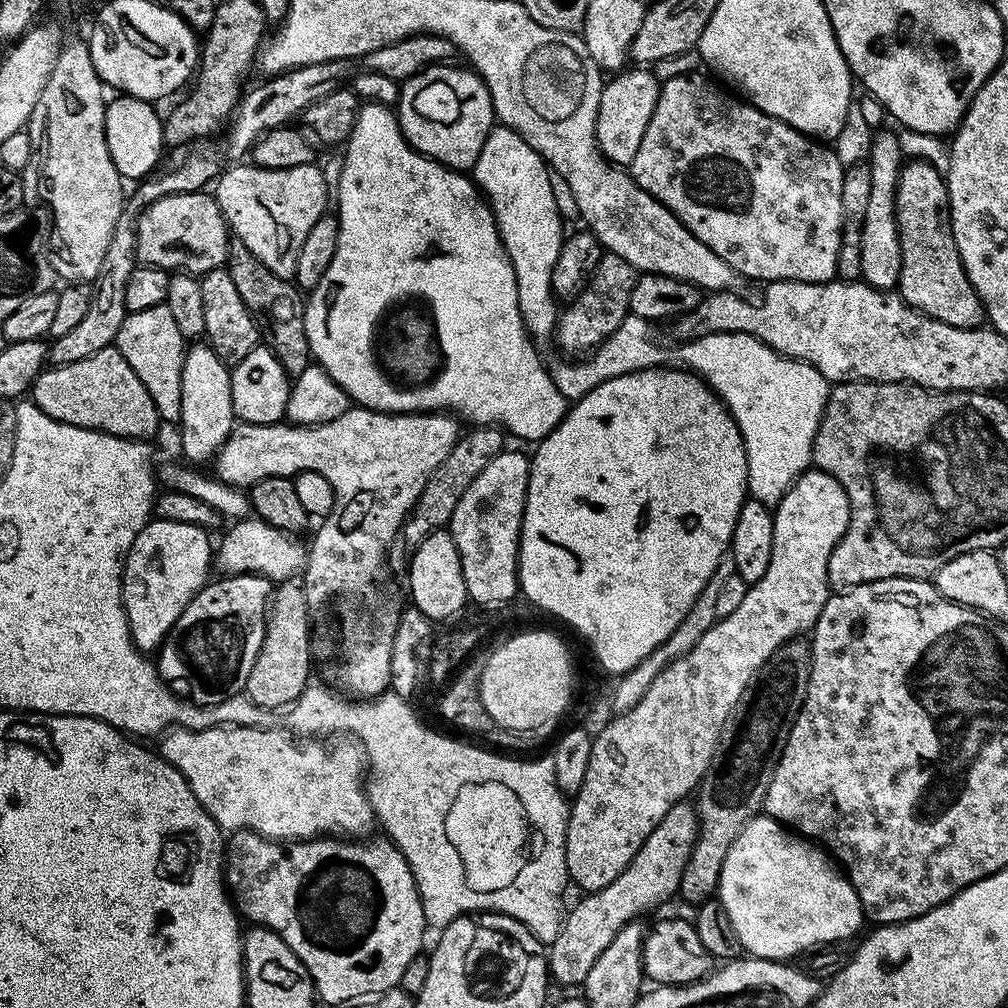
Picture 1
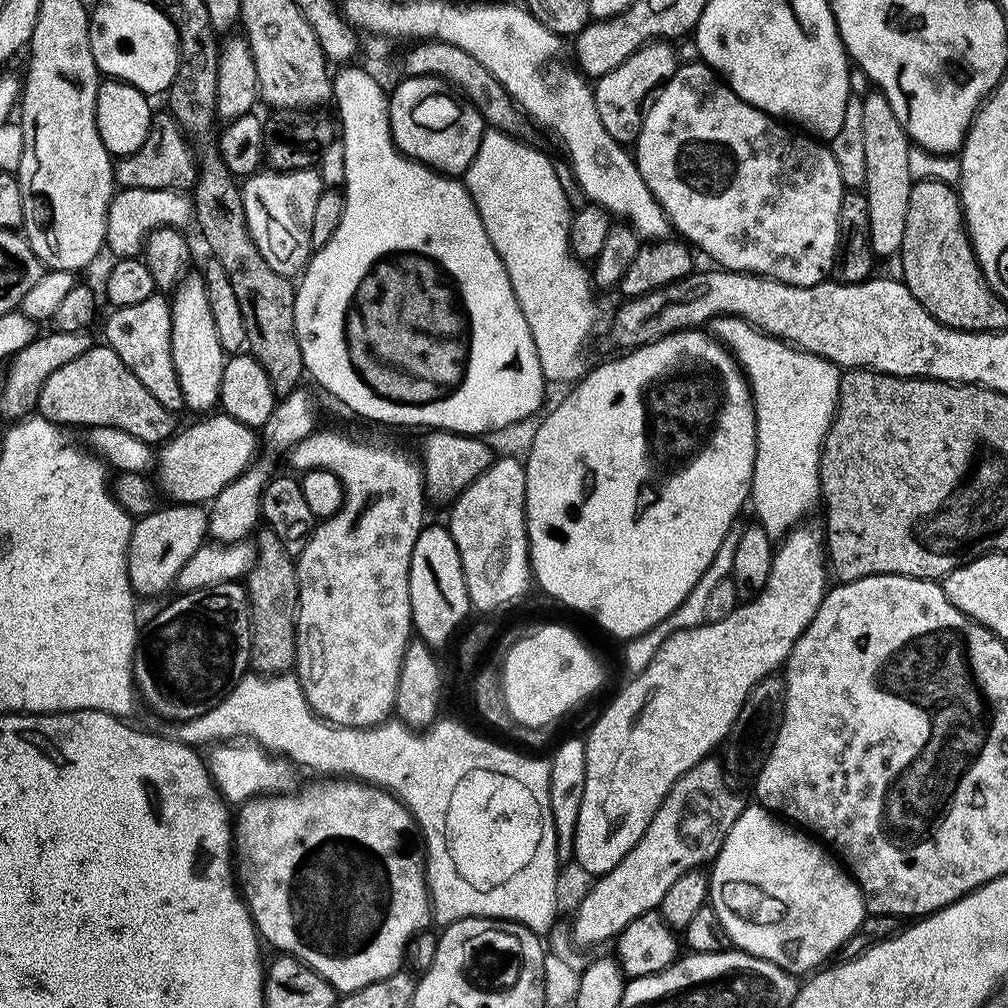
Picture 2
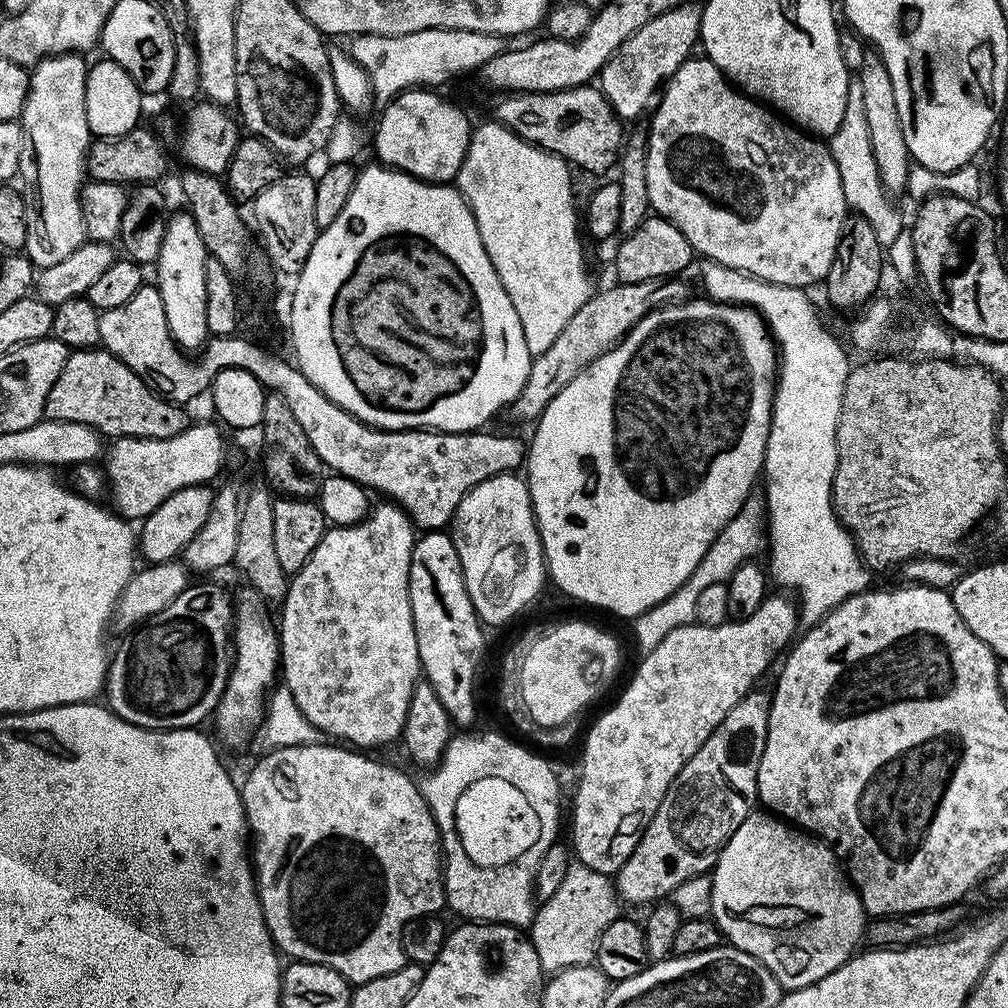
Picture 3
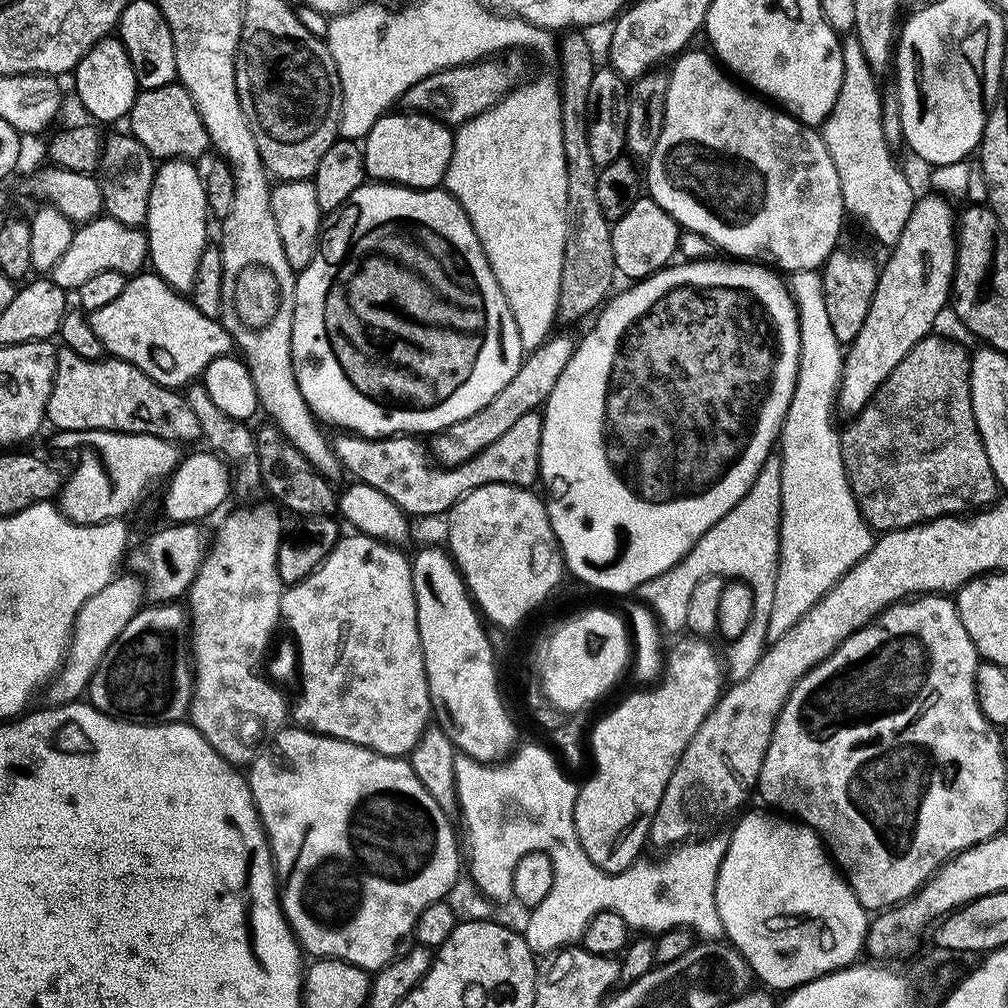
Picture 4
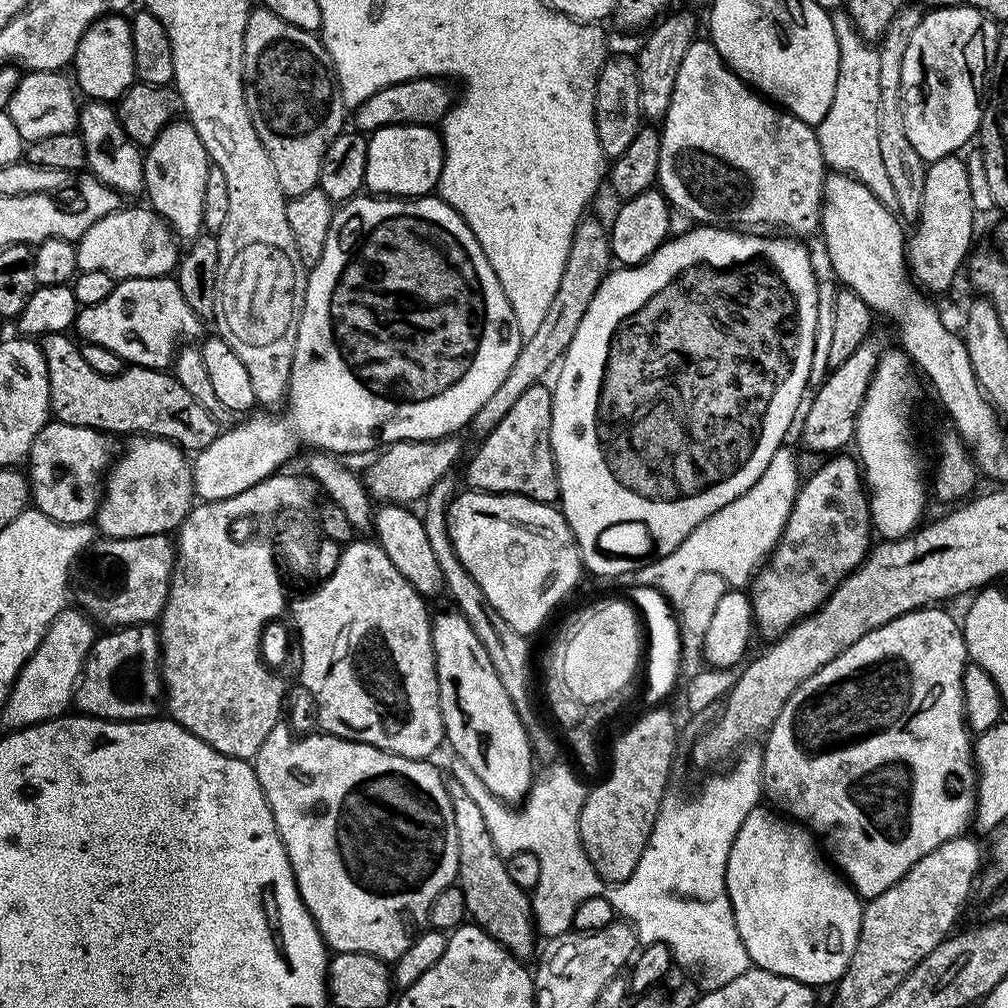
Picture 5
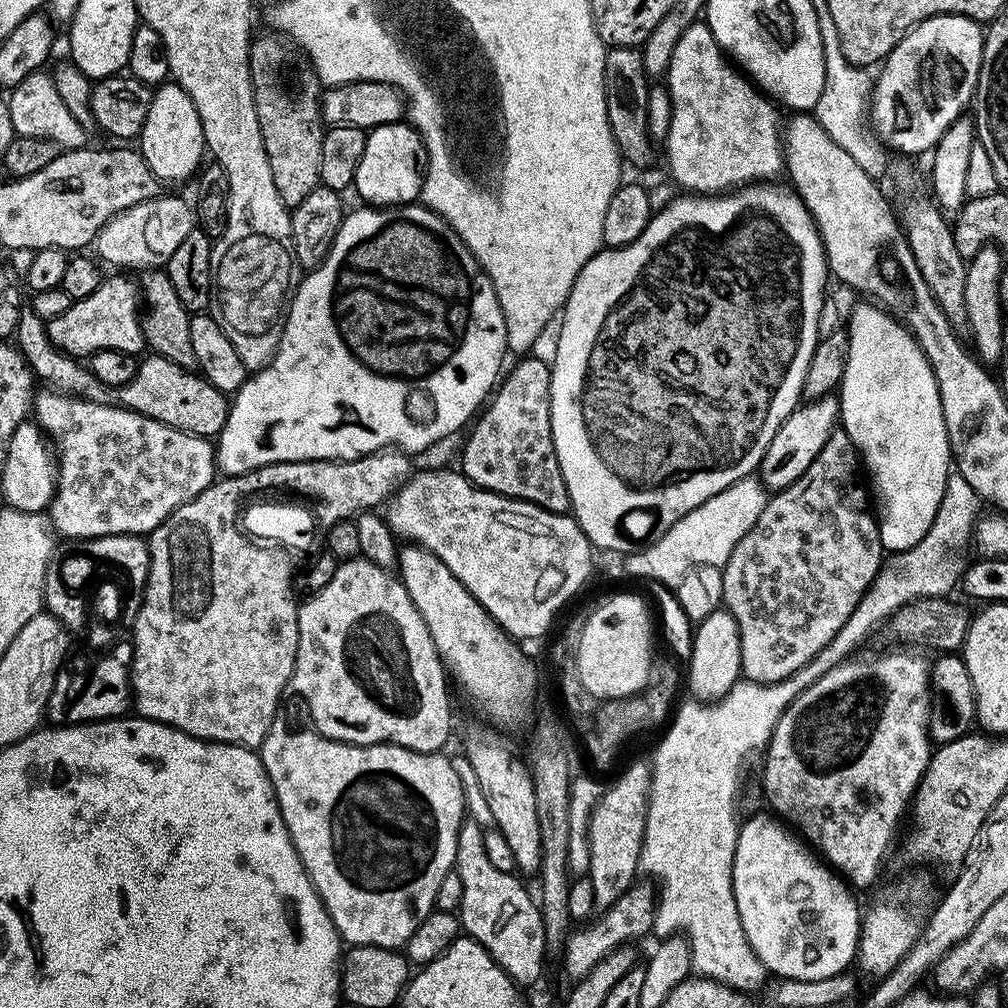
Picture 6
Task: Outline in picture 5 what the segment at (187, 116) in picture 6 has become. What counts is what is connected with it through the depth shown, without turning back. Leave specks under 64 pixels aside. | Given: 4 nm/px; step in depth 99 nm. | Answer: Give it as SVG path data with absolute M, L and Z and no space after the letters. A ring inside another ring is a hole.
M176 118L156 135L154 142L144 152L144 192L152 211L157 212L177 237L191 238L200 235L202 222L202 193L206 190L206 174L210 167L208 151L202 146L202 138L187 119Z

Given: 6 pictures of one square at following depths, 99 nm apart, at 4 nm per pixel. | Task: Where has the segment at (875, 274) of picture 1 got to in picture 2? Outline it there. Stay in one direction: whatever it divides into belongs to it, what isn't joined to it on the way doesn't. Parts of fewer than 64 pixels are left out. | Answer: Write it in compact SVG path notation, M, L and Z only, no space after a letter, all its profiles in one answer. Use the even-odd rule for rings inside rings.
M879 90L869 91L862 100L862 145L865 151L862 191L868 204L869 247L875 257L895 257L904 241L906 210L912 200L914 179L910 172L910 152L913 145L898 118L894 118L890 102Z

